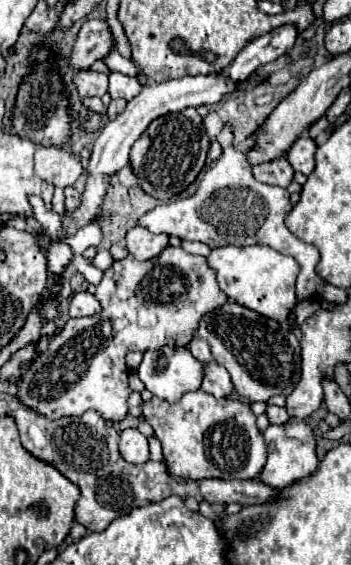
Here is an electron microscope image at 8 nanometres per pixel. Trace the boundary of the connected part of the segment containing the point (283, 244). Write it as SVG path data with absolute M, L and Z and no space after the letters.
M223 126L217 140L223 146L223 154L213 166L205 172L205 178L199 182L193 196L173 200L169 204L161 204L141 216L139 224L145 226L153 234L167 234L175 236L179 240L189 242L203 242L209 248L221 248L221 246L271 246L273 250L281 254L289 254L299 262L299 286L297 286L297 298L307 300L315 298L313 294L319 294L323 280L315 274L315 266L319 262L319 252L315 246L299 240L293 232L289 232L283 224L287 212L293 208L289 202L289 192L285 188L269 186L263 182L257 182L251 174L251 164L245 154L239 154L235 148L231 148L231 128Z

